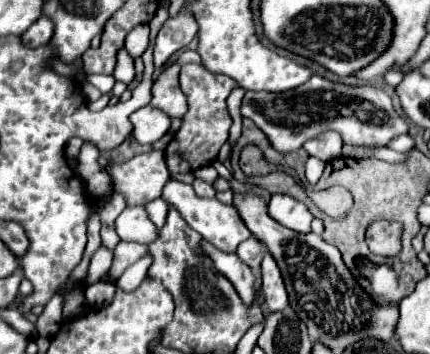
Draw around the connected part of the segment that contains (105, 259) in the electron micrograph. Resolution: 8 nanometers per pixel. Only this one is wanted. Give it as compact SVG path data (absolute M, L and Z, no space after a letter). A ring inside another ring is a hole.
M99 247L99 251L93 255L91 265L89 265L89 279L83 281L83 283L79 283L79 285L87 287L87 285L95 283L97 279L101 279L101 275L109 271L111 261L113 261L113 251L109 251L107 247Z

